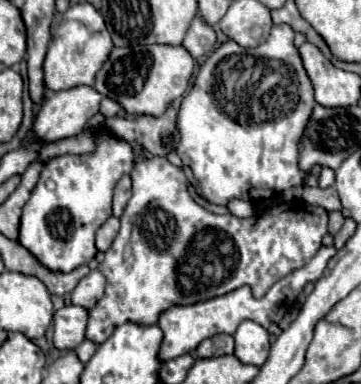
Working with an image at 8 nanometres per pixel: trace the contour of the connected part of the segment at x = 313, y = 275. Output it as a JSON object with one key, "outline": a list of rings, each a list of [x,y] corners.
{"outline":[[[321,247],[317,251],[317,255],[305,267],[301,267],[301,269],[285,275],[283,279],[279,279],[269,289],[269,293],[265,297],[261,297],[261,299],[255,299],[253,293],[251,293],[251,289],[245,285],[245,287],[239,287],[239,289],[227,293],[225,297],[213,297],[213,299],[201,301],[197,305],[185,305],[185,307],[183,305],[175,305],[175,307],[167,309],[159,317],[159,327],[163,331],[163,343],[161,343],[159,359],[161,361],[169,361],[169,359],[175,359],[175,357],[179,357],[183,353],[193,353],[203,339],[213,337],[217,333],[229,333],[231,335],[231,333],[235,333],[235,329],[239,327],[239,323],[245,321],[245,319],[251,319],[251,321],[255,321],[255,323],[259,323],[259,325],[263,325],[267,329],[271,323],[275,323],[273,319],[277,315],[277,309],[279,309],[279,315],[283,315],[285,309],[291,303],[295,303],[299,291],[303,291],[303,287],[307,283],[315,283],[321,277],[327,261],[335,253],[337,253],[335,247]]]}

